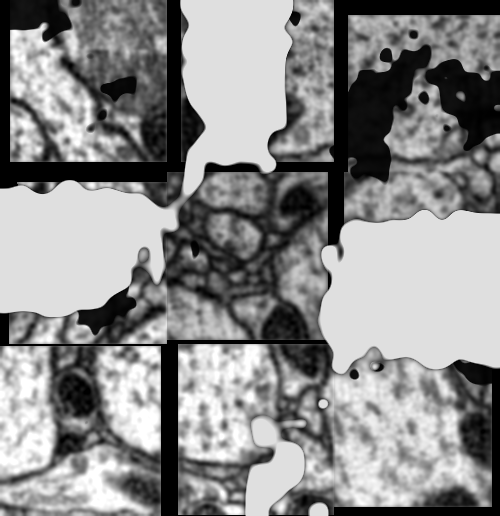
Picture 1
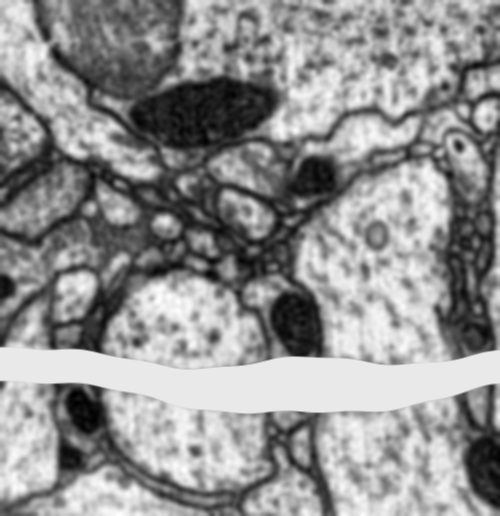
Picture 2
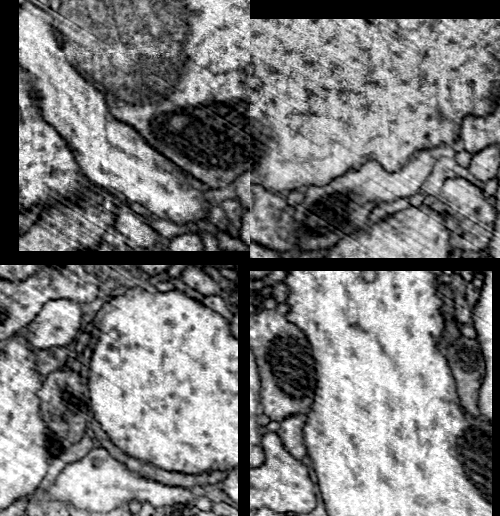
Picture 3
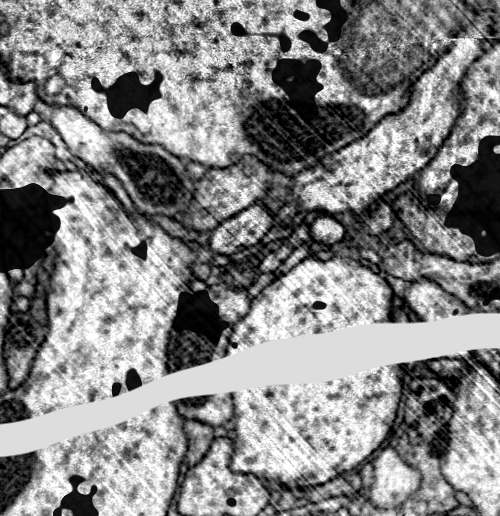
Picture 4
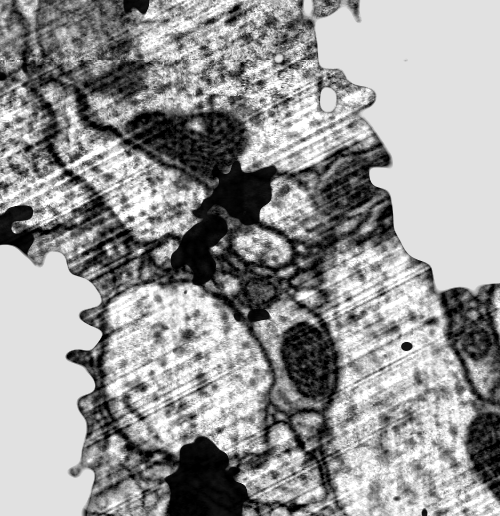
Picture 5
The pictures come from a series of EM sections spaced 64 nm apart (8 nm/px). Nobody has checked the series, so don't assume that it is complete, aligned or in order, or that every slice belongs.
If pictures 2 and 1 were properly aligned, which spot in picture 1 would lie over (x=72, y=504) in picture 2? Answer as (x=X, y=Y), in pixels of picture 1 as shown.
(x=66, y=487)

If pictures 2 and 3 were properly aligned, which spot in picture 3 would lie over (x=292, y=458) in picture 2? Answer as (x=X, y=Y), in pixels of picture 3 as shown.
(x=283, y=443)

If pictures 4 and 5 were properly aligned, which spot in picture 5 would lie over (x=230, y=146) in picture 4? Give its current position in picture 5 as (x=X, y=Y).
(x=267, y=156)

